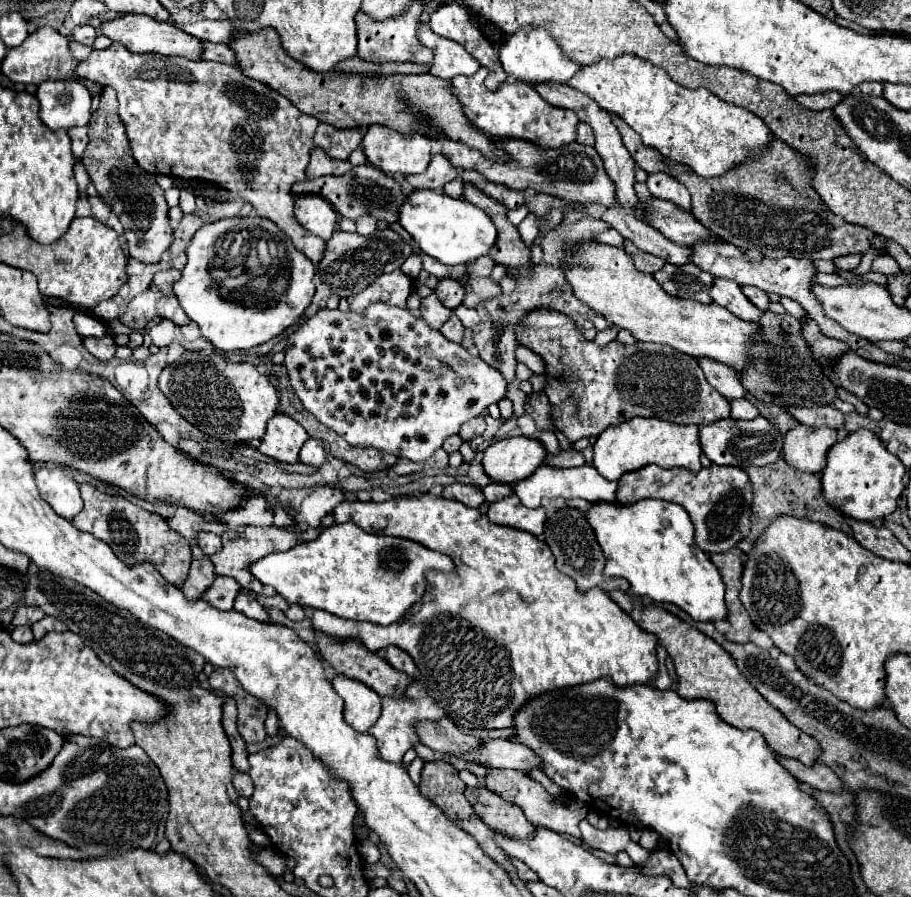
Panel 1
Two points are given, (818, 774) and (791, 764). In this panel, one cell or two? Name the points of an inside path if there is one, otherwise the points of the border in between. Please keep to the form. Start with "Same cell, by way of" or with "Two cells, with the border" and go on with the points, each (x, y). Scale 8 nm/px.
Same cell, by way of (804, 774)

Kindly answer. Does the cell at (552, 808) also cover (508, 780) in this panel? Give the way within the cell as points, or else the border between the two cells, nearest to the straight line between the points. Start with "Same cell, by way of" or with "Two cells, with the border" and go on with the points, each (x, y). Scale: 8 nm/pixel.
Same cell, by way of (530, 799), (523, 787)

